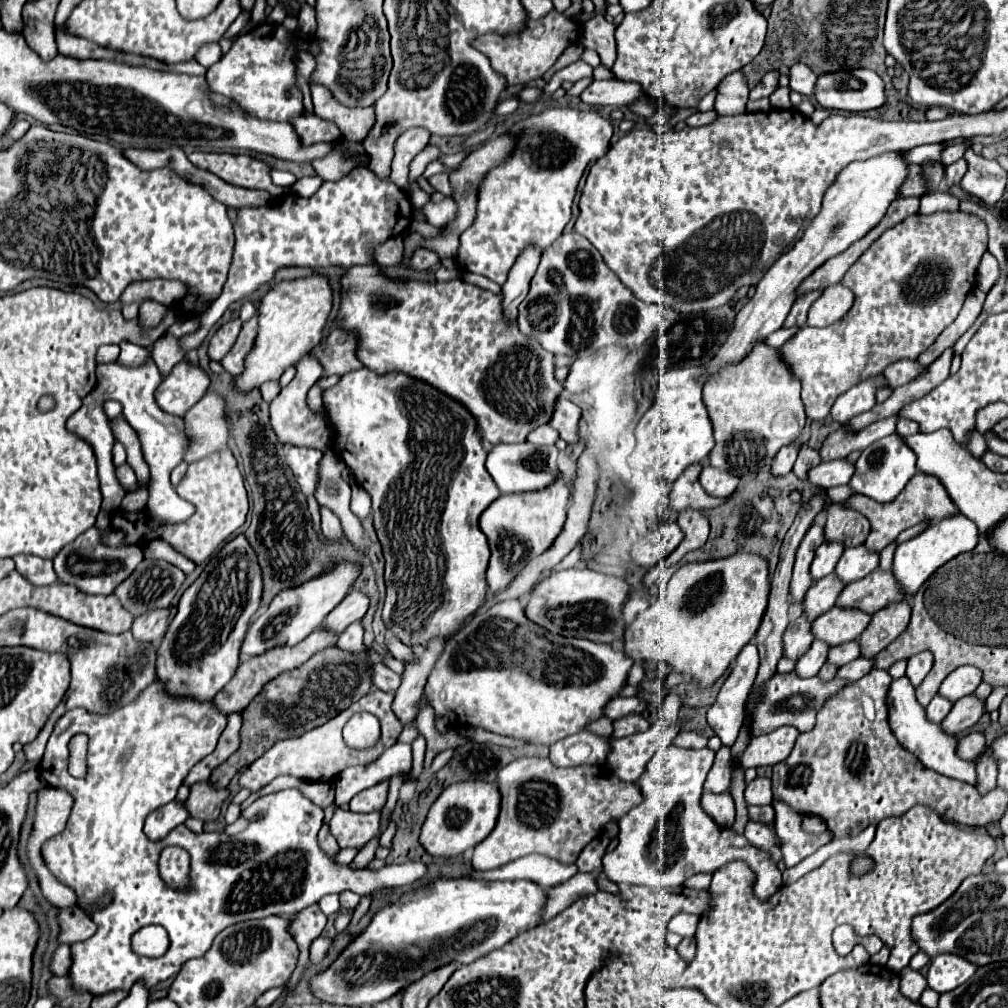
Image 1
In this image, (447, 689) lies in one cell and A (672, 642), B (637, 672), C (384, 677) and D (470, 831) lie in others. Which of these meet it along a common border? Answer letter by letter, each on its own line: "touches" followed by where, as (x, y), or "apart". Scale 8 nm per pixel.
A: touches (628, 655)
B: touches (628, 671)
C: apart
D: apart

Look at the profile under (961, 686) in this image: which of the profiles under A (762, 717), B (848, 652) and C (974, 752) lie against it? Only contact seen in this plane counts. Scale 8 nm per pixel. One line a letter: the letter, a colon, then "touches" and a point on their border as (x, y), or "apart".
A: apart
B: apart
C: apart

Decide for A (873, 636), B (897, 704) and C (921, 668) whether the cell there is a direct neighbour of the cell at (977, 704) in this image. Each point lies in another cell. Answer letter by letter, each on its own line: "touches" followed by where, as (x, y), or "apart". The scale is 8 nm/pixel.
A: apart
B: touches (947, 732)
C: apart

